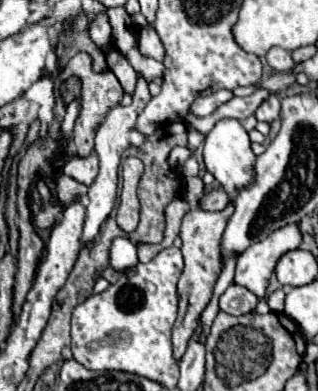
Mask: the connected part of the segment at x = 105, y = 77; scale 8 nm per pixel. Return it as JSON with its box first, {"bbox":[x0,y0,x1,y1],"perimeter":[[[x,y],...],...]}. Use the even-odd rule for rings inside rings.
{"bbox":[56,51,124,157],"perimeter":[[[84,51],[76,53],[66,65],[62,65],[56,77],[60,81],[66,81],[70,77],[70,73],[74,73],[74,77],[78,77],[80,83],[82,83],[82,89],[80,89],[80,113],[78,113],[76,123],[74,123],[72,141],[74,141],[76,153],[82,155],[82,157],[86,157],[86,155],[90,155],[94,151],[94,127],[98,127],[98,123],[102,123],[102,115],[106,115],[106,111],[110,107],[116,107],[122,101],[124,89],[122,89],[122,85],[118,83],[116,75],[112,71],[96,73],[92,69],[92,57],[88,53],[84,53]]]}

